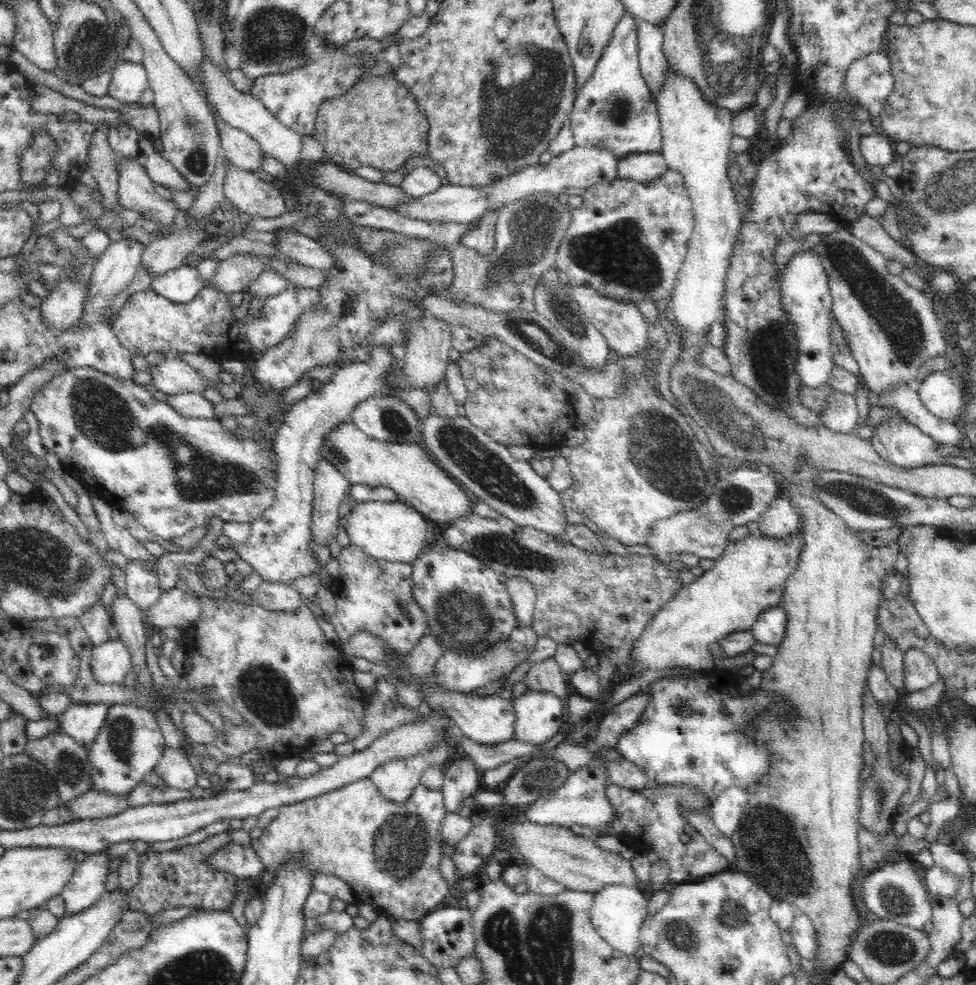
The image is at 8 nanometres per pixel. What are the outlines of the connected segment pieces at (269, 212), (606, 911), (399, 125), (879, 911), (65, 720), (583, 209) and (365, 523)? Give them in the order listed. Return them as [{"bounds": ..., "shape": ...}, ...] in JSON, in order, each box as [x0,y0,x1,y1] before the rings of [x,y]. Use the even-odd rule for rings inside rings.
[{"bounds":[223,164,288,218],"shape":[[[232,164],[226,170],[223,193],[235,207],[252,217],[276,218],[288,212],[280,184],[264,181],[259,173]]]},{"bounds":[590,884,648,955],"shape":[[[609,884],[593,894],[593,905],[590,909],[591,923],[597,934],[626,955],[635,955],[641,948],[639,934],[644,919],[648,915],[646,891],[638,887],[628,887],[622,884]]]},{"bounds":[313,71,430,172],"shape":[[[395,71],[384,76],[367,75],[360,78],[346,94],[325,100],[319,107],[313,137],[322,144],[328,160],[346,170],[373,166],[381,172],[398,171],[416,154],[428,155],[426,136],[430,129],[426,114],[419,110],[414,94],[396,79]]]},{"bounds":[860,858,931,930],"shape":[[[906,858],[895,859],[864,874],[864,881],[860,886],[860,898],[870,910],[872,918],[890,919],[916,930],[923,930],[923,925],[931,918],[929,895],[922,878],[916,874],[912,862]]]},{"bounds":[60,703,108,746],"shape":[[[70,703],[61,714],[60,731],[82,746],[91,746],[108,714],[106,703]]]},{"bounds":[555,168,694,304],"shape":[[[668,168],[662,176],[658,176],[658,179],[650,182],[638,182],[632,179],[616,178],[614,182],[602,182],[590,186],[590,188],[585,190],[585,194],[582,197],[582,204],[578,208],[571,210],[569,229],[565,232],[564,238],[560,241],[559,247],[557,248],[558,252],[555,267],[557,267],[558,270],[562,270],[562,272],[566,272],[570,280],[578,284],[591,286],[598,291],[598,294],[612,297],[618,301],[630,301],[631,303],[638,304],[644,299],[649,298],[655,301],[666,299],[670,302],[677,272],[680,270],[680,267],[682,267],[682,264],[684,264],[686,254],[688,254],[687,248],[694,226],[693,204],[691,203],[689,192],[687,191],[682,175],[673,168]]]},{"bounds":[344,500,428,564],"shape":[[[402,500],[358,502],[344,516],[350,543],[361,548],[376,560],[412,564],[424,552],[428,522],[426,518]]]}]

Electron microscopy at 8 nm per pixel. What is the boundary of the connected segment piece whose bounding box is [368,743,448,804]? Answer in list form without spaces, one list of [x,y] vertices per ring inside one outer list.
[[[437,743],[437,746],[430,748],[428,752],[420,752],[408,758],[386,760],[384,764],[376,766],[368,777],[376,785],[382,798],[396,804],[404,804],[416,785],[421,783],[425,768],[434,765],[444,767],[447,758],[448,744]]]

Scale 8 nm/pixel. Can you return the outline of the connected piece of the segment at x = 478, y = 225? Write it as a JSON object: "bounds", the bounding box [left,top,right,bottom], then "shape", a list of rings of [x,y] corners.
{"bounds":[460,210,498,257],"shape":[[[490,210],[480,220],[474,221],[474,226],[460,238],[460,243],[466,245],[469,251],[476,250],[482,257],[490,256],[494,250],[498,212],[498,210]]]}

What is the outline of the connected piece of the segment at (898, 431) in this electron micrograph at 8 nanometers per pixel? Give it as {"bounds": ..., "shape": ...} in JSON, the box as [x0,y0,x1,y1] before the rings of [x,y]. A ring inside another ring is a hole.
{"bounds":[870,416,943,468],"shape":[[[891,416],[880,422],[870,441],[886,463],[899,468],[918,468],[943,462],[939,443],[901,416]]]}

